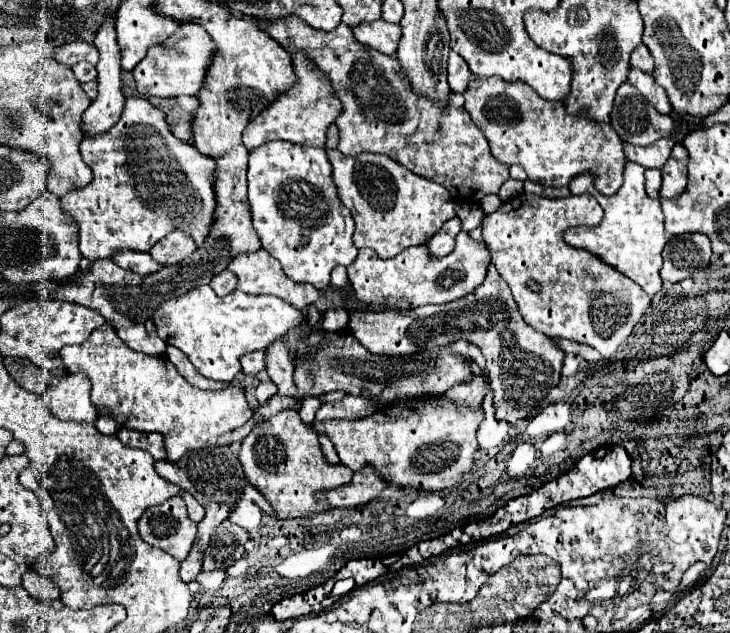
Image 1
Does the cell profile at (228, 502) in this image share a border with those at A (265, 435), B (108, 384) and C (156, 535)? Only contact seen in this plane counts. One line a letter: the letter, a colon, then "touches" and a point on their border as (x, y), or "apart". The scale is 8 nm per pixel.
A: touches (243, 469)
B: touches (210, 445)
C: touches (191, 521)

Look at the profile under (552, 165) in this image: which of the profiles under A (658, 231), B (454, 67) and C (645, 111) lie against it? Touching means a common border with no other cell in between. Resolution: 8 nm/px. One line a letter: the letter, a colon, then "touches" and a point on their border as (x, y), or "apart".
A: touches (595, 186)
B: touches (467, 85)
C: touches (616, 132)

